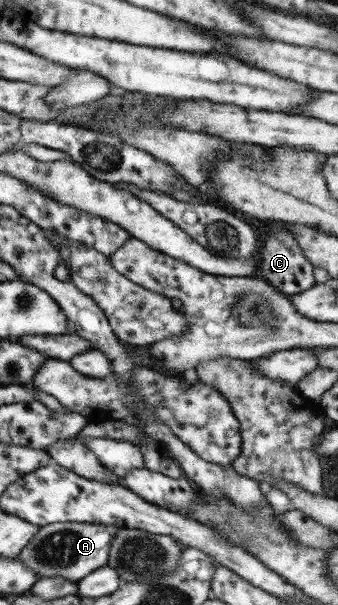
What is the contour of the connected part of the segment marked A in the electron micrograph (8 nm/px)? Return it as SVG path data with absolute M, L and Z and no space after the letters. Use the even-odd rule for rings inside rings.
M58 522L42 526L23 546L18 559L37 578L61 577L79 582L85 575L106 565L111 538L118 528L100 524Z

